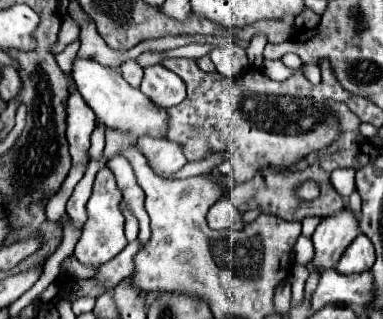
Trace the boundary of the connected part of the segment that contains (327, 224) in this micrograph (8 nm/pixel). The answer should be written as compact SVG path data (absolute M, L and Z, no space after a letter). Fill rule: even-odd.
M340 210L336 216L324 218L314 236L314 258L312 268L318 268L320 272L326 268L334 268L348 248L348 244L358 236L358 218L348 210Z

